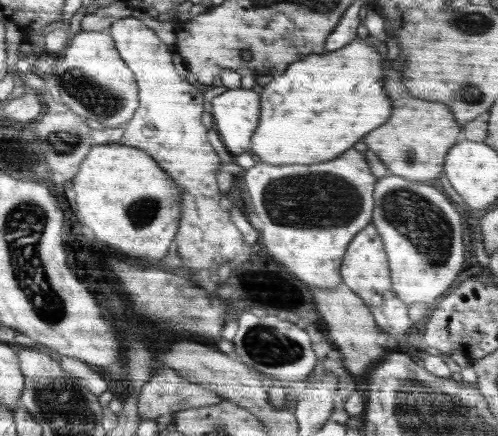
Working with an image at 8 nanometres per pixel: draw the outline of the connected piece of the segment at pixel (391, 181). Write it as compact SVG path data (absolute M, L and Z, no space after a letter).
M391 173L375 184L374 198L377 206L372 224L391 261L391 280L396 295L410 306L412 302L426 304L446 294L460 274L460 266L464 266L462 214L434 186L404 180Z

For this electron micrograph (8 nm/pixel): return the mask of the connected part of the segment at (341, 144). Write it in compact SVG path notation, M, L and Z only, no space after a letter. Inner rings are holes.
M352 40L342 50L326 56L306 56L292 64L288 72L275 74L260 93L264 104L264 116L260 116L260 128L252 135L252 152L256 161L266 164L316 164L332 160L352 148L364 134L382 126L390 116L390 104L382 88L384 70L380 68L380 54L362 40Z

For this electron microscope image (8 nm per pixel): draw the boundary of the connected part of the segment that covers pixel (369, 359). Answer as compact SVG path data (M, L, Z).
M338 283L338 285L330 288L314 288L314 296L318 300L318 312L322 316L322 320L328 324L330 328L330 340L334 344L334 348L340 351L346 370L353 375L366 374L366 370L370 366L374 367L374 362L378 362L384 356L384 350L376 344L378 340L378 328L374 324L372 312L368 306L364 306L363 297L348 288L347 284Z

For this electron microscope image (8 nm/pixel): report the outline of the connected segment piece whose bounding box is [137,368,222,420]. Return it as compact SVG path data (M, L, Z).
M165 368L160 374L152 374L142 386L137 410L140 420L150 420L169 412L216 404L220 400L221 396L214 393L212 387L192 384L176 370Z

